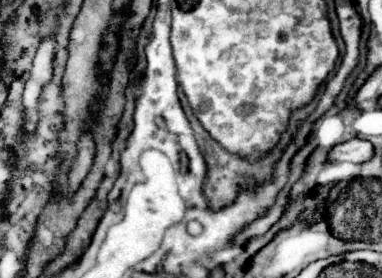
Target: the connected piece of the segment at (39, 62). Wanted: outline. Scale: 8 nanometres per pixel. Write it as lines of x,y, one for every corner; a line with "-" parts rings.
44,39
38,47
38,53
34,57
34,67
32,67
32,75
26,83
26,91
24,91
24,109
26,109
26,125
24,129
28,133
34,131
36,121
38,121
38,111
36,111
36,103
38,103
38,95
42,91
42,87
50,81
52,77
52,59
54,59
54,39

